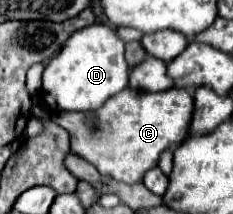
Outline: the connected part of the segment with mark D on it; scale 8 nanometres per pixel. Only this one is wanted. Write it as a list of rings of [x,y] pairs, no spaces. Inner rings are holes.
[[[89,25],[75,31],[63,49],[49,61],[43,71],[43,103],[55,111],[91,111],[99,109],[113,93],[127,87],[129,65],[125,63],[125,43],[113,27]]]

